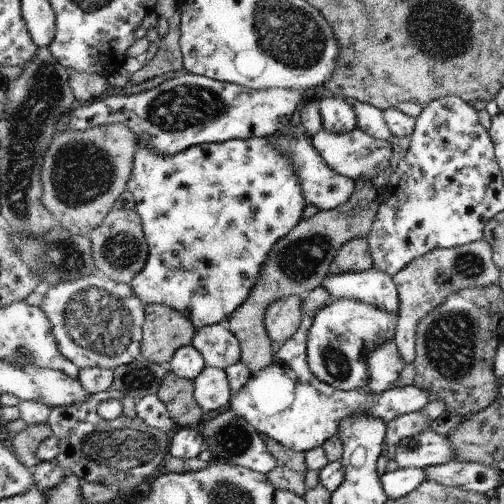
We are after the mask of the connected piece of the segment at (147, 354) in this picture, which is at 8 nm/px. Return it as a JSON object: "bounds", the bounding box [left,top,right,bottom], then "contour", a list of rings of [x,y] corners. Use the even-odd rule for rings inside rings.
{"bounds":[140,304,195,366],"contour":[[[149,304],[140,355],[148,362],[166,366],[179,348],[191,344],[195,330],[195,325],[183,313],[161,304]]]}

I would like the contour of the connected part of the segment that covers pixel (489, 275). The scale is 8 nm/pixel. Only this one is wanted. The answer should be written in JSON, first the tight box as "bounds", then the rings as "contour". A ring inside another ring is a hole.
{"bounds":[392,239,501,363],"contour":[[[482,239],[470,244],[456,248],[436,248],[428,251],[426,255],[419,256],[418,259],[408,263],[402,271],[397,272],[392,280],[395,281],[399,293],[399,318],[396,324],[396,334],[393,341],[397,345],[397,350],[405,363],[410,363],[415,359],[415,334],[418,330],[418,324],[439,304],[442,304],[449,295],[462,291],[467,288],[486,288],[492,284],[498,284],[501,275],[501,269],[494,261],[494,249],[488,244],[486,239]]]}

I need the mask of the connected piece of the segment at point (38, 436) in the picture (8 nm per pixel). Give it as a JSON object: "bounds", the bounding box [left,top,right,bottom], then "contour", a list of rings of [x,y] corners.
{"bounds":[7,423,51,468],"contour":[[[48,423],[28,425],[26,429],[15,433],[11,438],[7,439],[11,451],[20,458],[21,463],[30,468],[31,466],[38,466],[40,460],[36,458],[36,448],[51,437],[51,431]]]}

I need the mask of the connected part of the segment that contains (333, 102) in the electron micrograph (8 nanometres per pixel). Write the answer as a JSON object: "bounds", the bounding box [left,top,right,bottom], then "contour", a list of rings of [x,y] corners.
{"bounds":[317,97,358,134],"contour":[[[323,97],[317,101],[317,105],[323,119],[323,130],[346,134],[358,127],[356,110],[346,97]]]}

